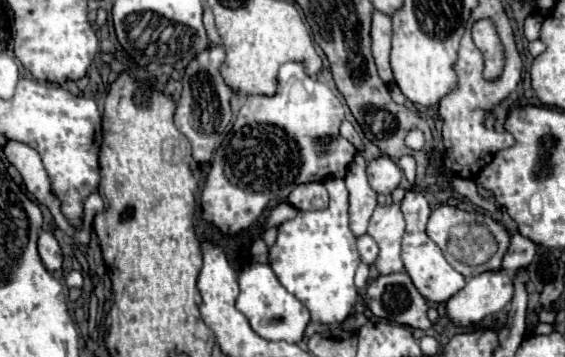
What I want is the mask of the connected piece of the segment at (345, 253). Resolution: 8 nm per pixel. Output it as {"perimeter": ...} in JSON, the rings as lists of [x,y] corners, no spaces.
{"perimeter":[[[328,177],[324,181],[330,203],[324,211],[300,211],[294,219],[278,227],[276,243],[270,247],[270,267],[278,281],[296,295],[310,311],[312,321],[342,323],[358,299],[354,273],[360,265],[356,237],[348,221],[348,189],[342,177]]]}

